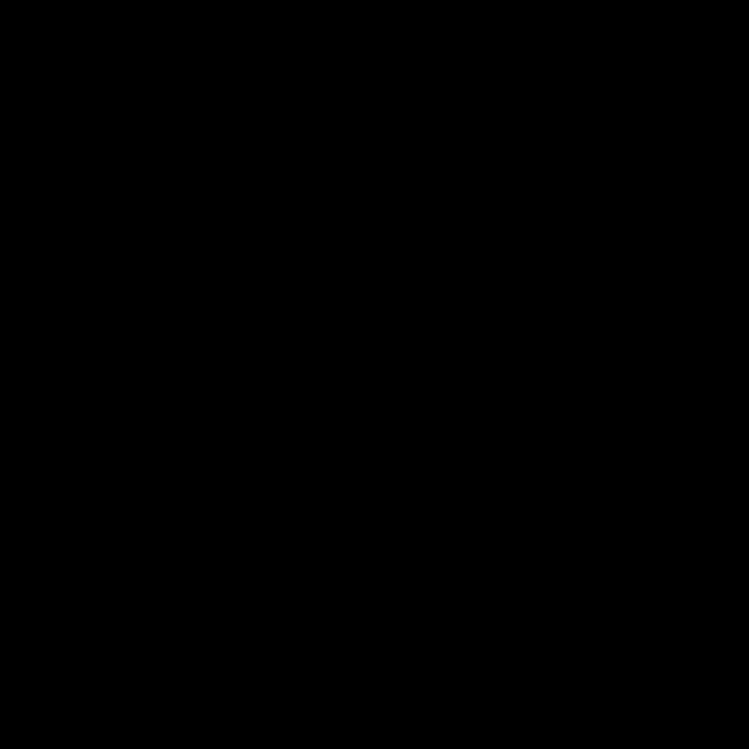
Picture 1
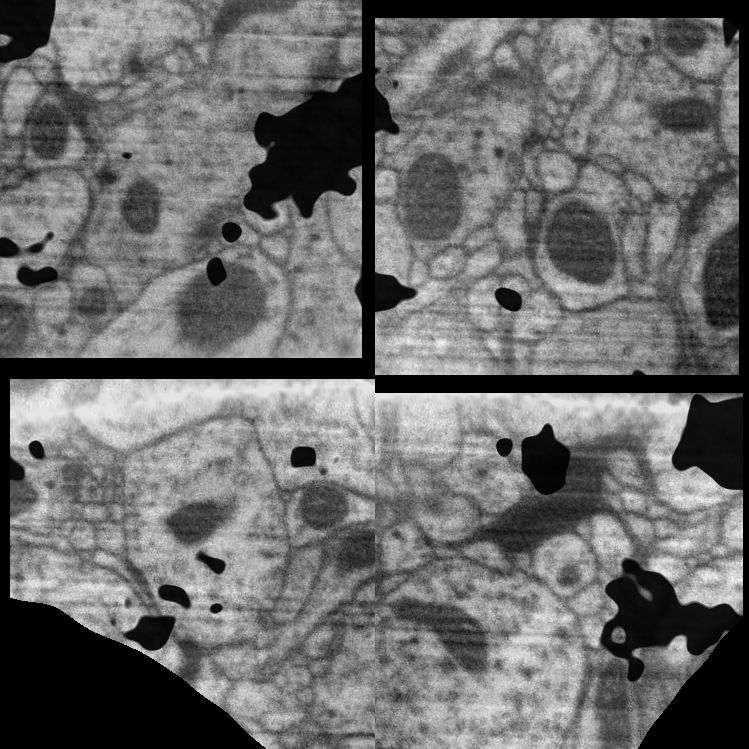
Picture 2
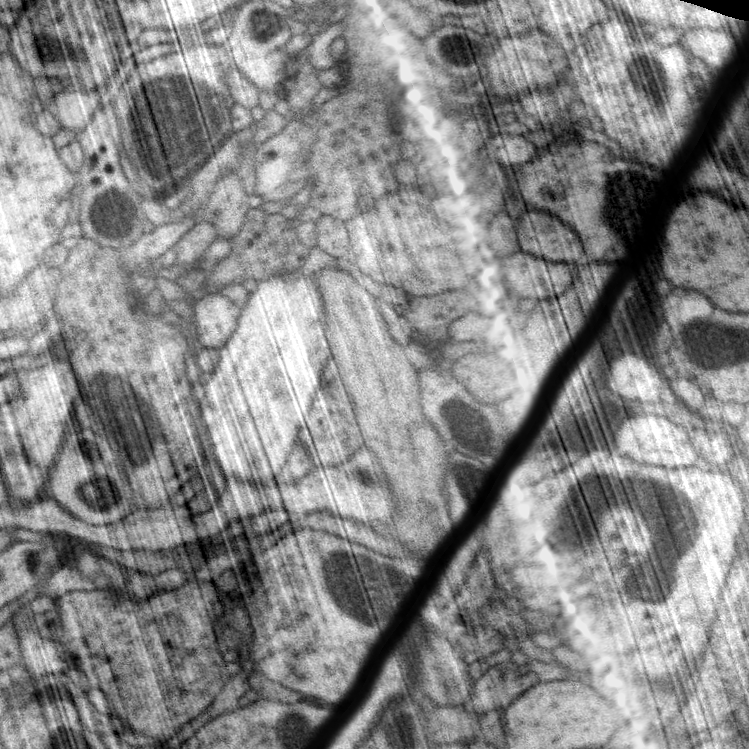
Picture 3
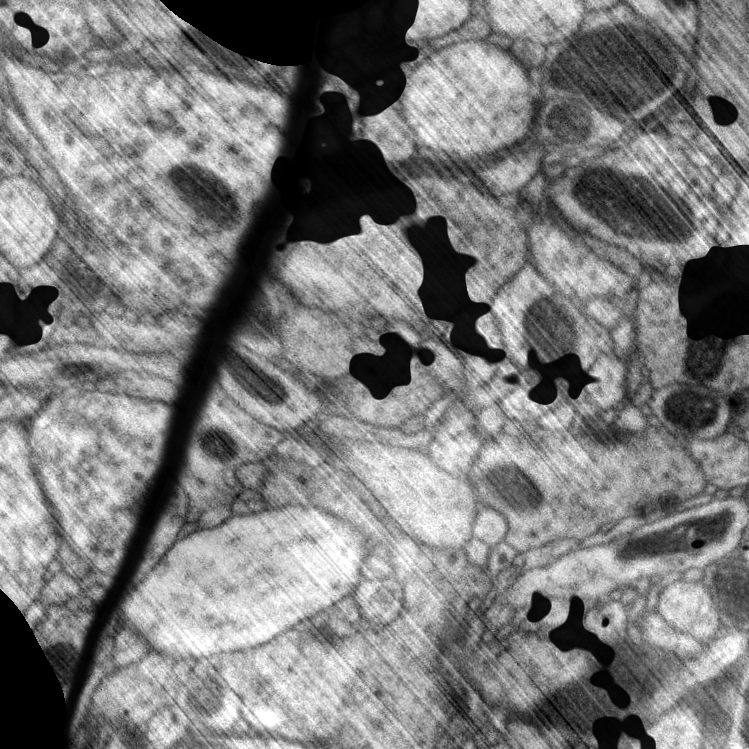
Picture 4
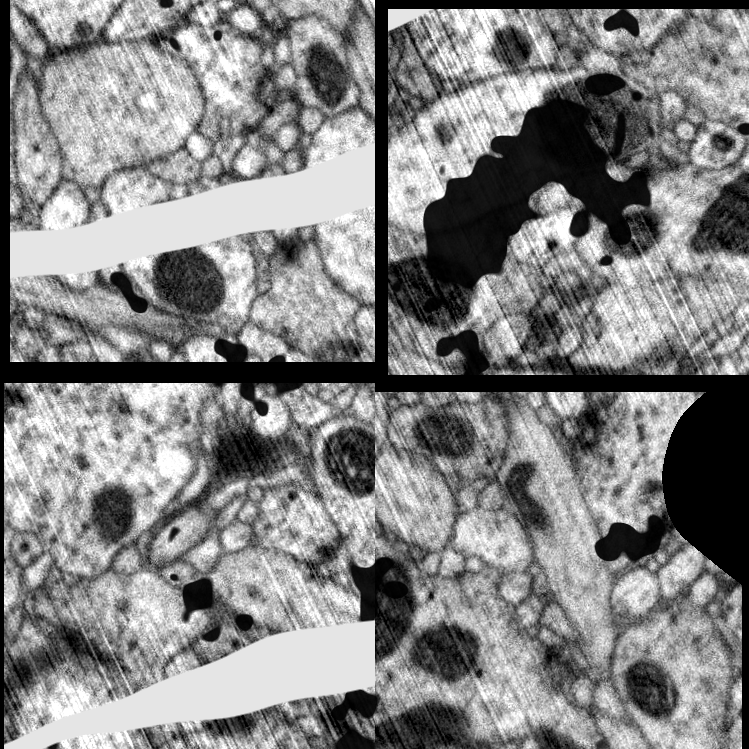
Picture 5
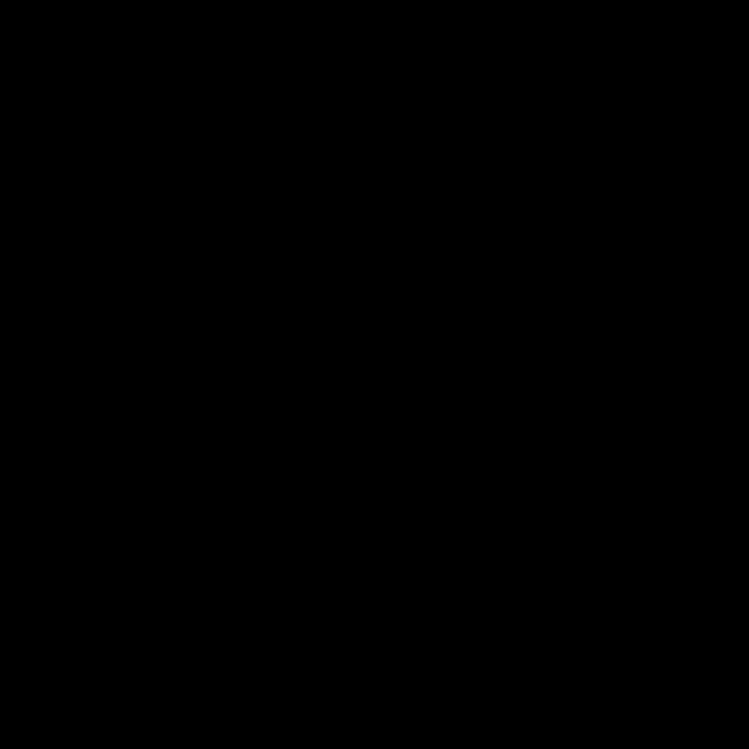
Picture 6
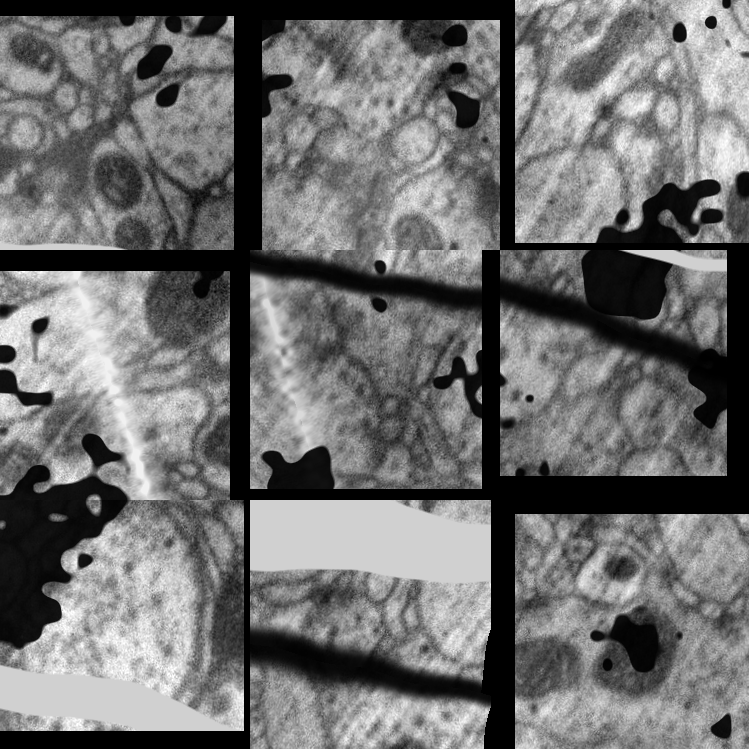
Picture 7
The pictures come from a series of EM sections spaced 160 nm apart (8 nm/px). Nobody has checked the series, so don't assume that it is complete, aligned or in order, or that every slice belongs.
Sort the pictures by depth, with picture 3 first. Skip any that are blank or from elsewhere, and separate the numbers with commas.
3, 4, 2, 5, 7

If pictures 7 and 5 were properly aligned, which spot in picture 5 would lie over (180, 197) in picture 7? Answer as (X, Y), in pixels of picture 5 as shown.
(47, 66)

